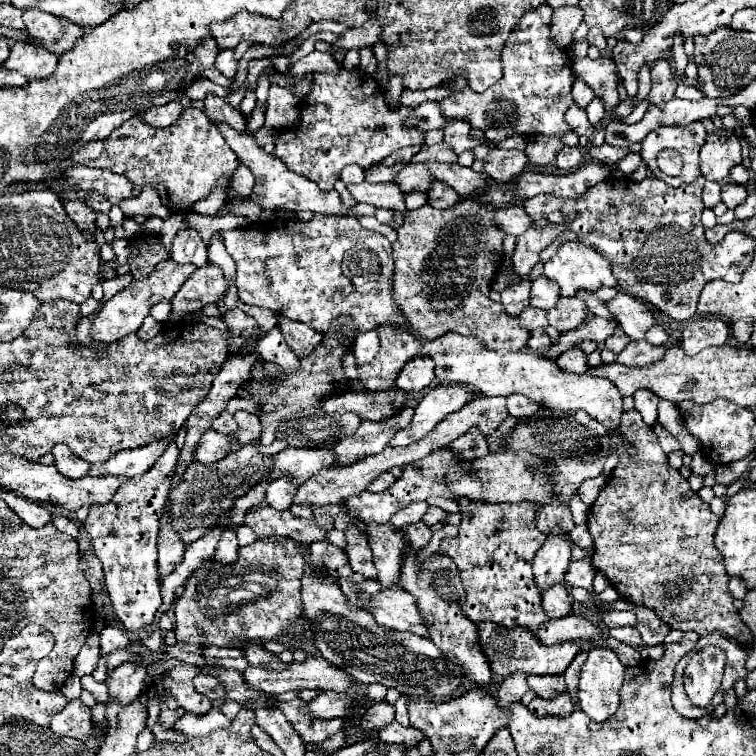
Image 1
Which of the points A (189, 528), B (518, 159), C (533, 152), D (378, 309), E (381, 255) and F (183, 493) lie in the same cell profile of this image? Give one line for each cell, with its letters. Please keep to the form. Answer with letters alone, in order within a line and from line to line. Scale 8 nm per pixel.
A F
B
C
D E

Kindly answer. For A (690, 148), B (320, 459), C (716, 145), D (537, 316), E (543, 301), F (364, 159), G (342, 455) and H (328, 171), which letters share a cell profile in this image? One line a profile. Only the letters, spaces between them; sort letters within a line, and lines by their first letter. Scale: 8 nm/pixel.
A
B
C
D
E
F H
G

